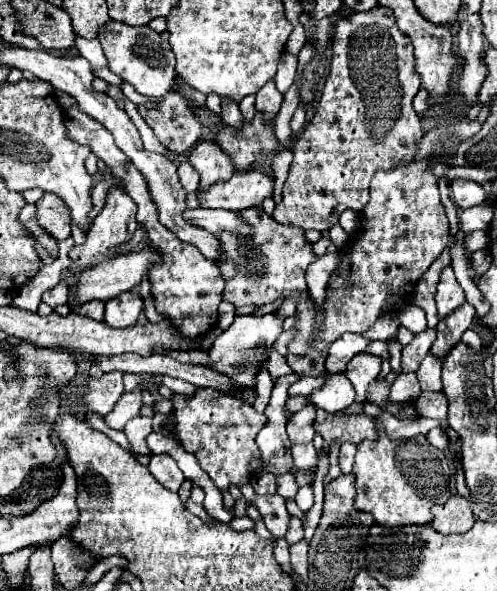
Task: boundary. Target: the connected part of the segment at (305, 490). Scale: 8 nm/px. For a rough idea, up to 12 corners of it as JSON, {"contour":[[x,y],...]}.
{"contour":[[299,487],[295,503],[301,511],[313,507],[313,487]]}

